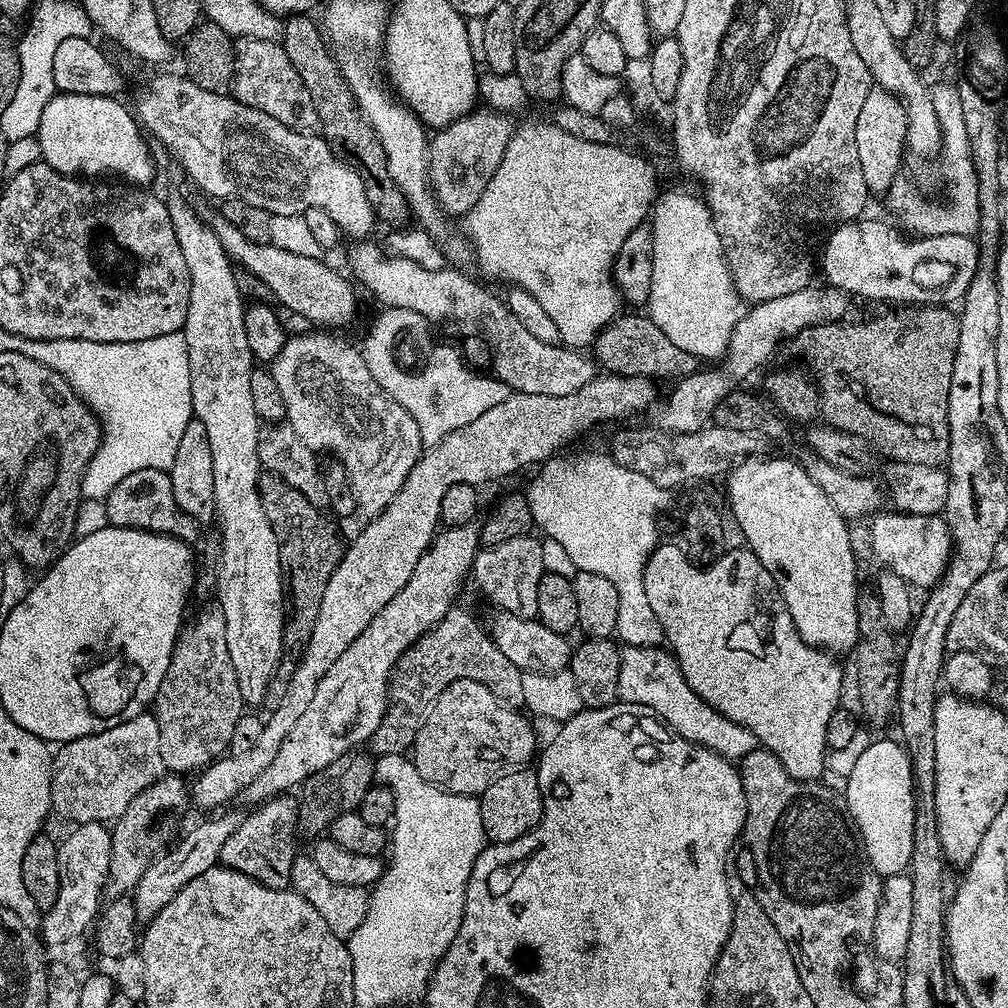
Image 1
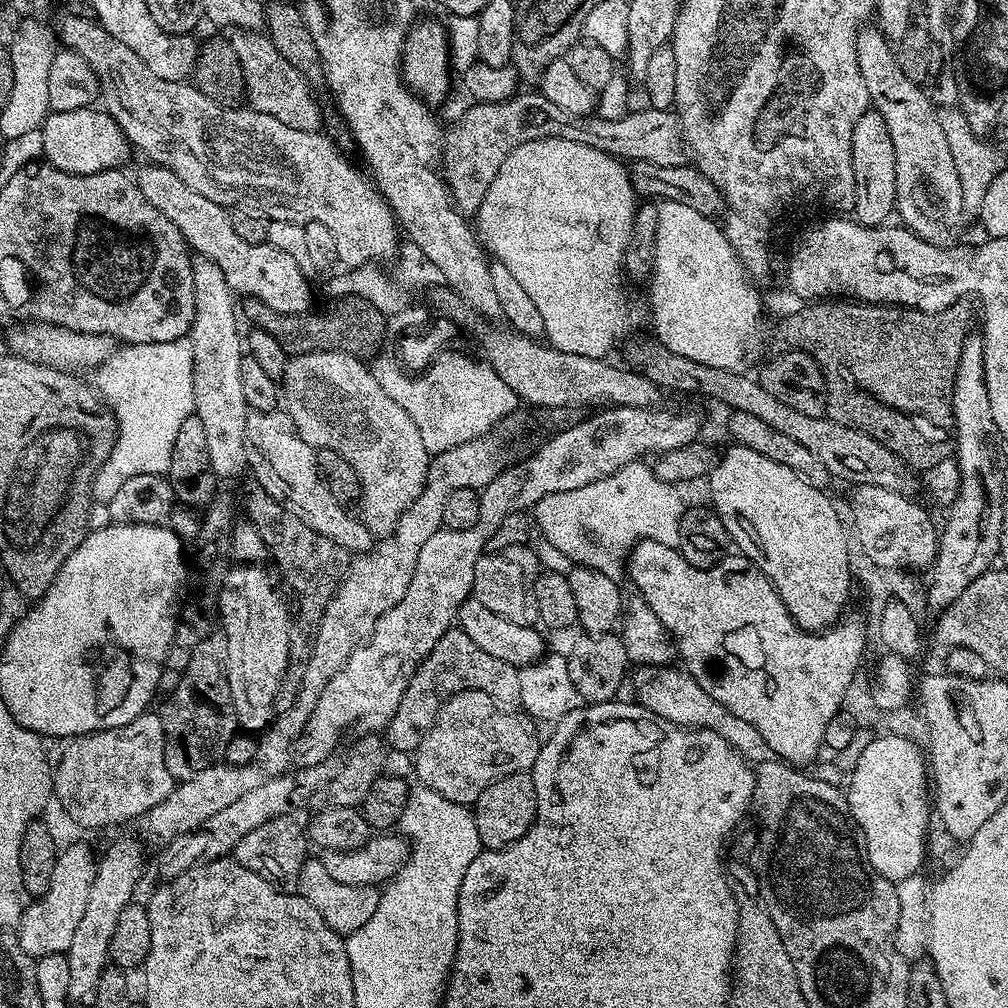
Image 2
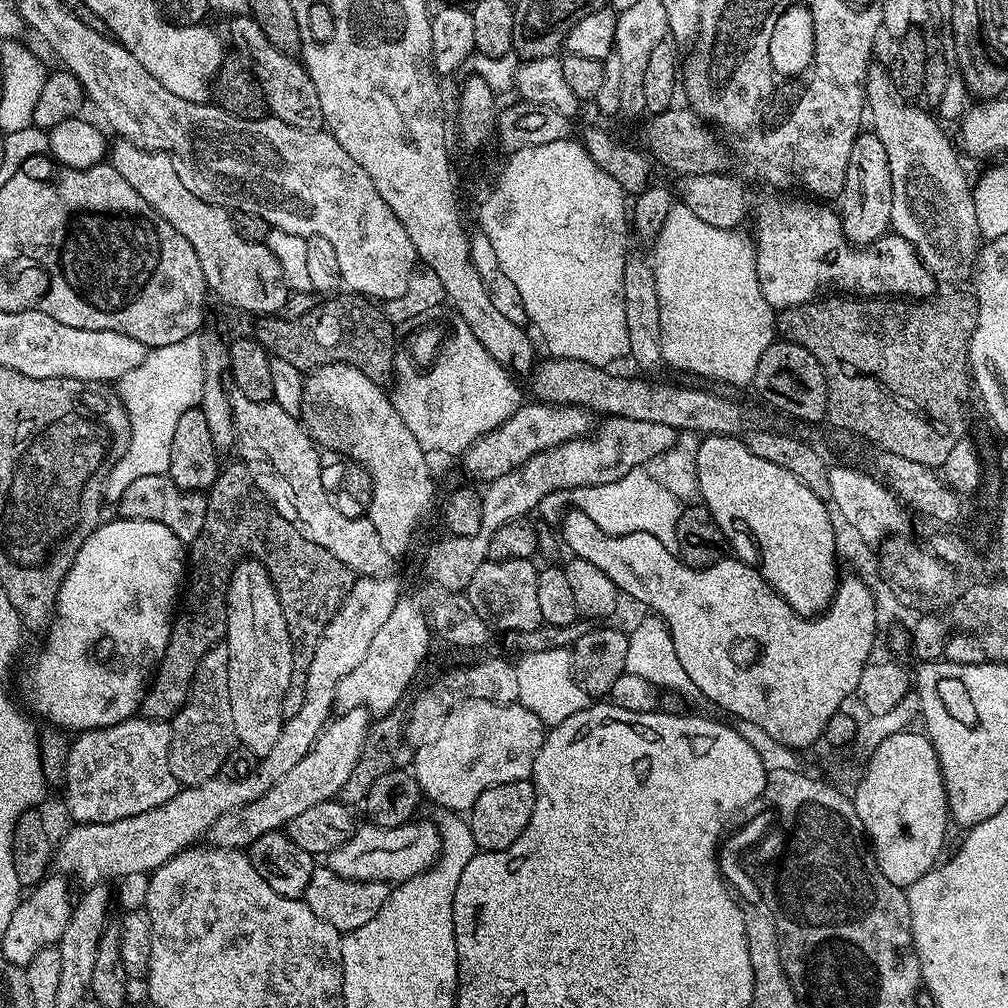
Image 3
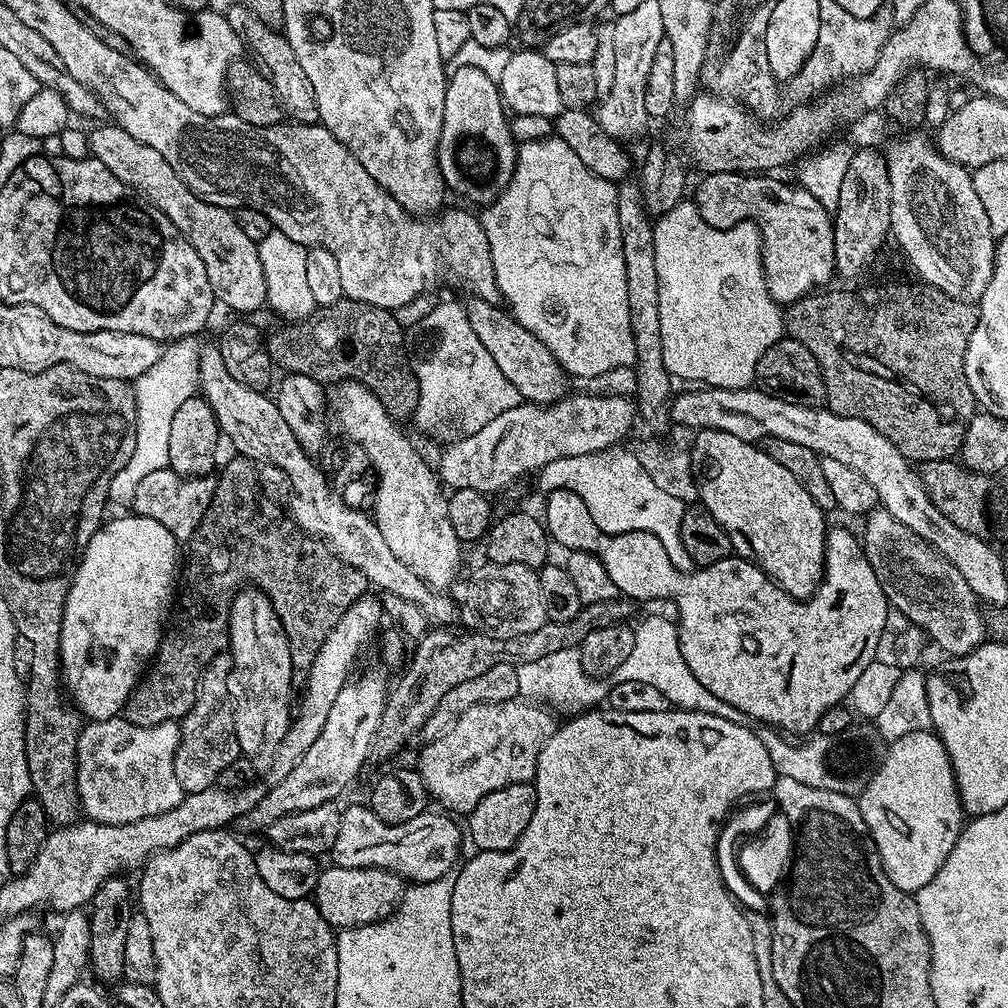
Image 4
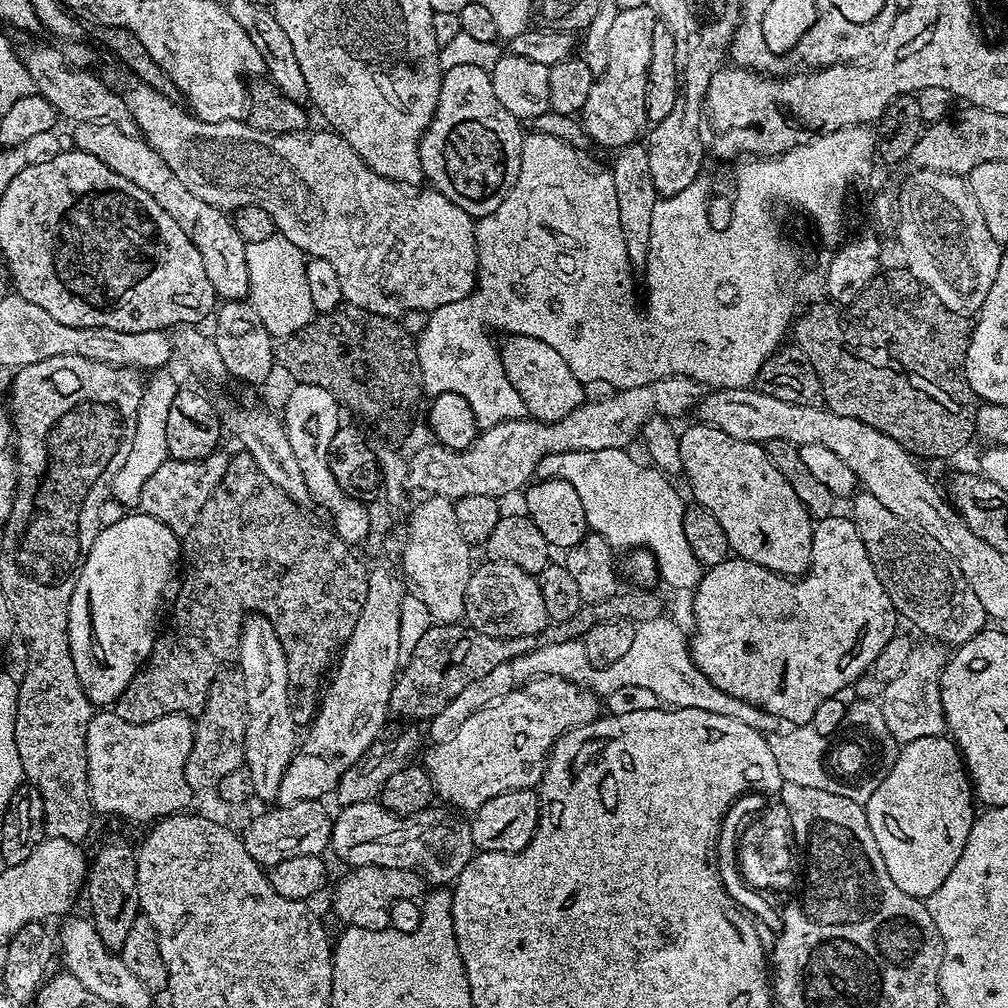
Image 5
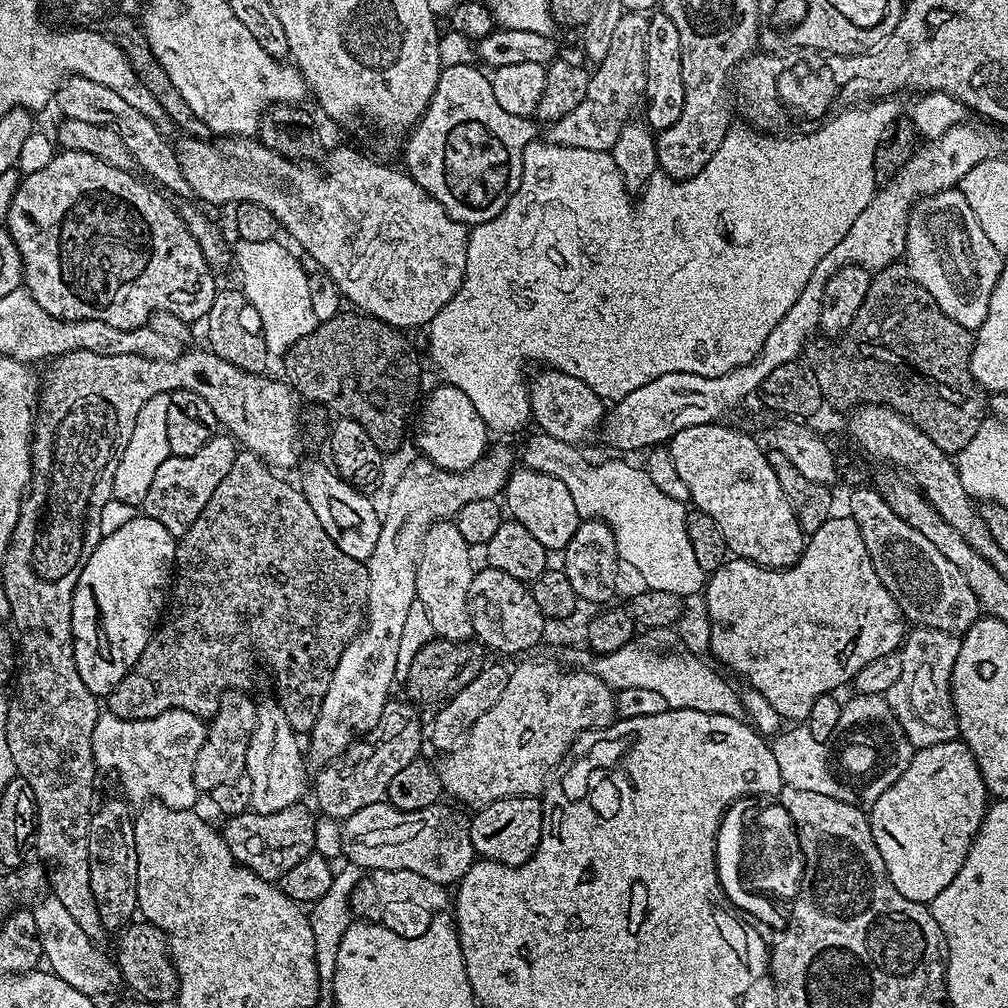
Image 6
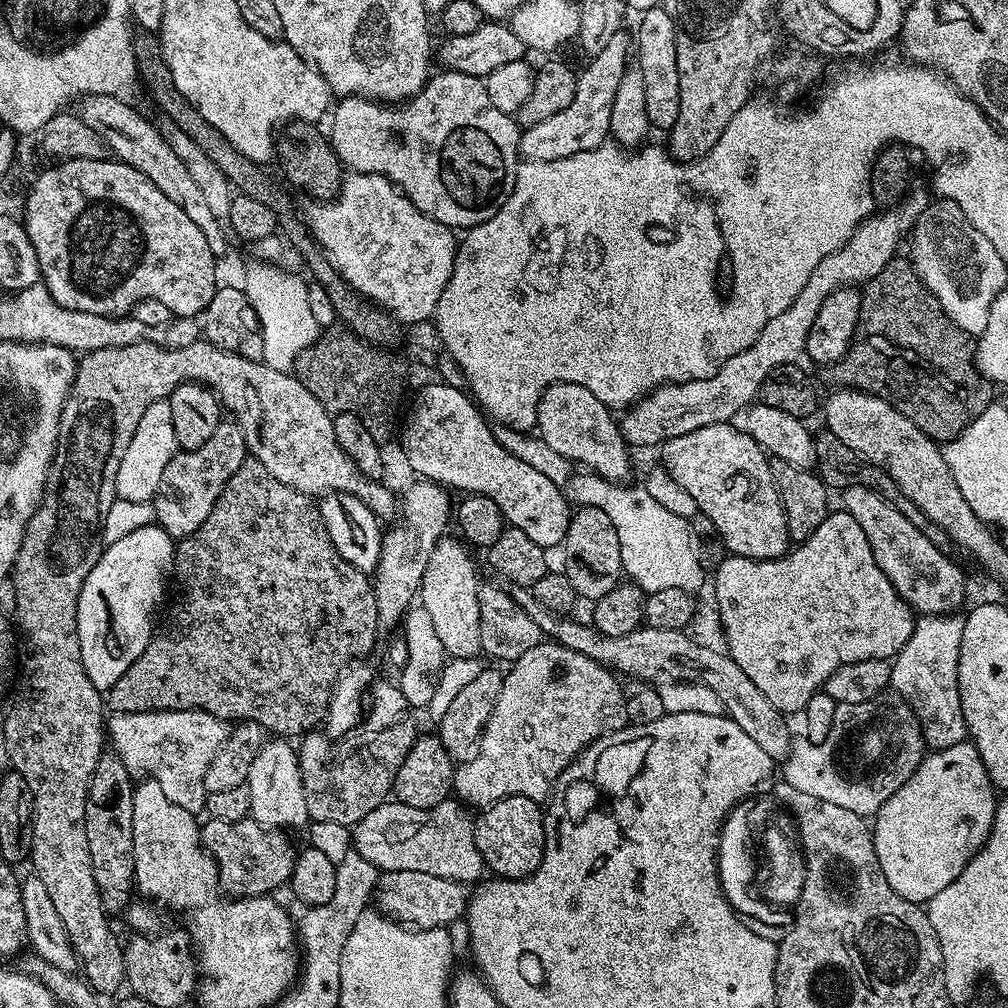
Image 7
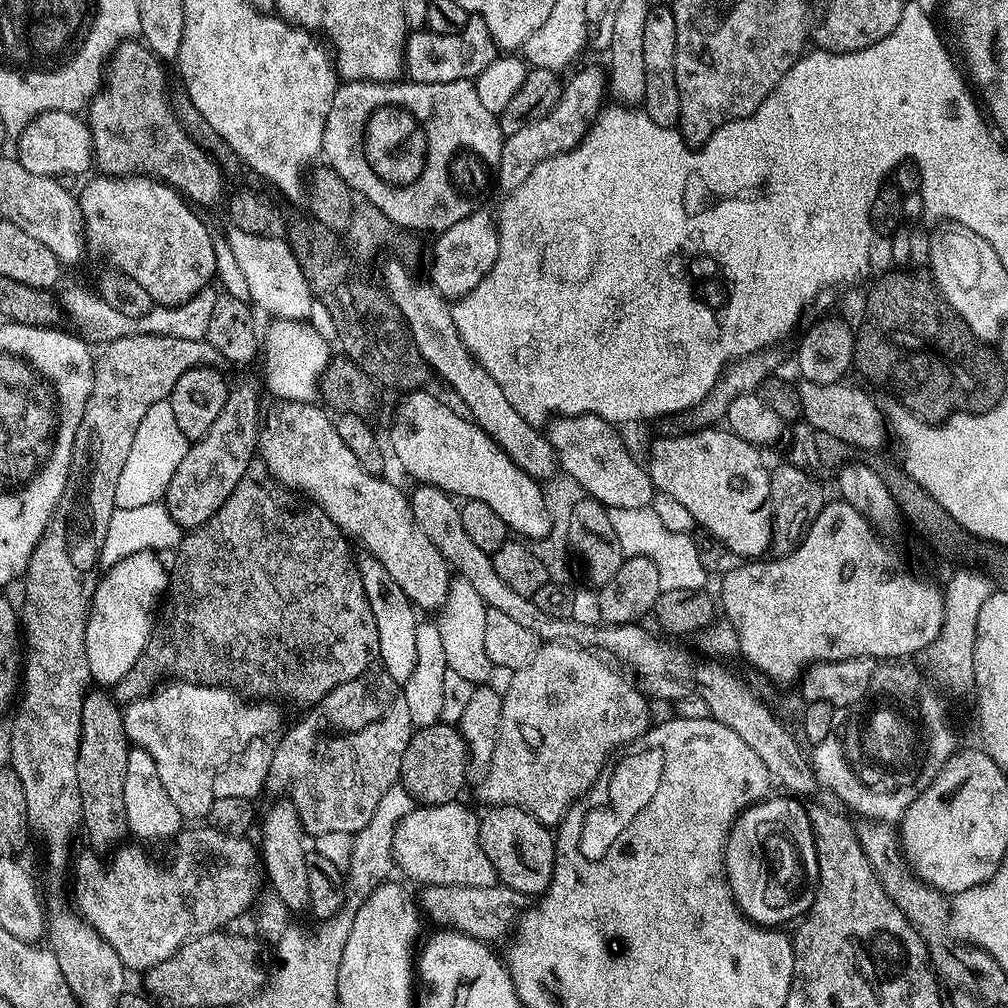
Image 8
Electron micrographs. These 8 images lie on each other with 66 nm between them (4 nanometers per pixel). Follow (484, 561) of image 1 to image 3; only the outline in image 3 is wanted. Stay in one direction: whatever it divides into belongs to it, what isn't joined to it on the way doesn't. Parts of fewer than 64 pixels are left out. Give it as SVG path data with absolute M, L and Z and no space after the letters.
M489 560L480 564L476 569L473 580L468 584L466 595L474 606L474 610L493 629L501 628L505 634L513 632L529 632L540 627L542 610L538 610L538 568L527 560Z

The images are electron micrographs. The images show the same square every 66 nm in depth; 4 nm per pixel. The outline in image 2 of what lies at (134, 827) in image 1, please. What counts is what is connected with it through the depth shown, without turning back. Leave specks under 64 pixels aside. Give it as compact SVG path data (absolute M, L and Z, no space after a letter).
M124 838L112 843L97 861L96 874L91 882L86 912L76 928L66 958L70 962L69 999L76 1002L95 991L101 970L107 967L110 938L125 906L133 901L134 890L142 872L142 850L139 844Z

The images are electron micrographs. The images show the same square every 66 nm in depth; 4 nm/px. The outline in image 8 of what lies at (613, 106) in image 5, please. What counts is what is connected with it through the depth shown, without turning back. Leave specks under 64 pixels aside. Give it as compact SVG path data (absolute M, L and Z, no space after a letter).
M603 67L584 68L572 77L567 77L564 92L554 110L550 110L550 114L538 118L534 123L522 126L522 130L505 139L498 169L498 184L504 187L503 191L510 193L522 186L530 170L546 162L551 156L561 156L571 148L580 147L605 107L604 96L606 100L606 72Z

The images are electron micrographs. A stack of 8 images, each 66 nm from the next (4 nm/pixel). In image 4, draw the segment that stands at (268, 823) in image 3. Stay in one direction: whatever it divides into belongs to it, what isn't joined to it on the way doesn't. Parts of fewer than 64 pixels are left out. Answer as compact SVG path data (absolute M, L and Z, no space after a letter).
M368 672L365 676L349 679L338 693L338 699L330 714L326 717L326 726L322 726L322 734L310 750L282 778L282 782L271 785L268 795L254 806L254 810L247 812L242 818L250 831L256 832L266 830L278 818L286 814L294 814L298 810L310 810L314 806L331 804L352 784L352 779L364 768L364 763L369 763L372 750L372 739L378 730L378 722L382 722L382 710L384 709L384 698L386 695L386 683L382 677L374 672Z

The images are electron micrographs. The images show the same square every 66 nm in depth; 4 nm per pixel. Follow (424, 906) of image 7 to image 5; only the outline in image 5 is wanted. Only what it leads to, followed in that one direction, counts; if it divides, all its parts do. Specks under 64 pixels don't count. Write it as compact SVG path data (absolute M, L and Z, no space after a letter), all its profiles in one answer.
M362 866L348 870L337 882L336 889L332 892L332 908L341 920L341 925L366 930L385 930L389 927L388 908L396 908L407 900L419 901L425 892L426 881L417 872L401 868Z

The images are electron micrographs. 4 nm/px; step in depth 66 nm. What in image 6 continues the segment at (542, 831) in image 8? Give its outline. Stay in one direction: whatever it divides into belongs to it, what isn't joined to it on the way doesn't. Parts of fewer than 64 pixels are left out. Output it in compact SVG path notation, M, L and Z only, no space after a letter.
M507 796L475 809L469 826L470 842L474 842L477 857L506 866L518 866L532 857L540 841L542 804L535 796Z

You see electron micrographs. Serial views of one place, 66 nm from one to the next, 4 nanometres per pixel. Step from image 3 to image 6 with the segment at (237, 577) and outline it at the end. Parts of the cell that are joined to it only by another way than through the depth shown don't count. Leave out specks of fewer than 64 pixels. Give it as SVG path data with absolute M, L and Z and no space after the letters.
M275 698L260 700L256 705L256 725L246 750L245 773L250 778L251 811L278 814L292 804L300 804L304 792L304 756L300 753L301 737L286 722L286 712Z

